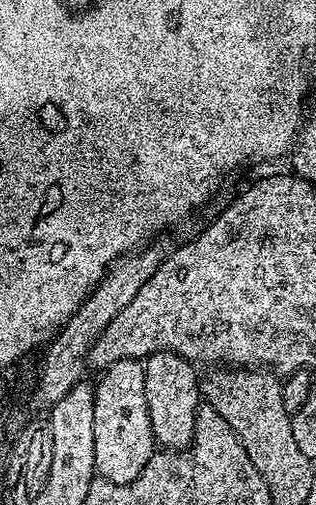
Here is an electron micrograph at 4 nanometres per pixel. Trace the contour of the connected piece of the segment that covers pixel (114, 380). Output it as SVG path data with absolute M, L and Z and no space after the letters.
M119 359L100 374L93 385L95 399L96 476L116 485L135 480L155 452L151 415L147 411L145 367L140 360Z

